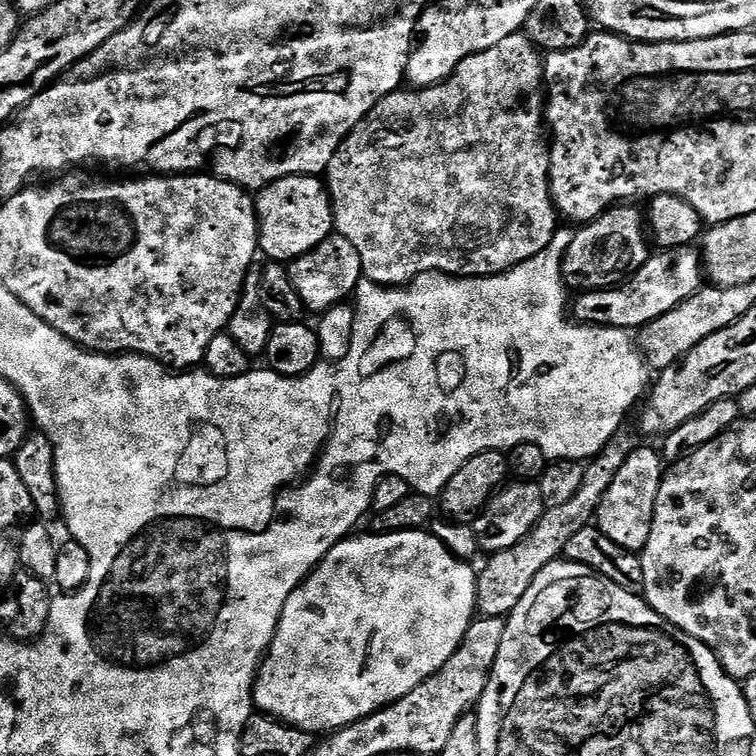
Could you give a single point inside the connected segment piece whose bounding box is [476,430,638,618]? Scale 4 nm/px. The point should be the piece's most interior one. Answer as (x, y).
(507, 575)

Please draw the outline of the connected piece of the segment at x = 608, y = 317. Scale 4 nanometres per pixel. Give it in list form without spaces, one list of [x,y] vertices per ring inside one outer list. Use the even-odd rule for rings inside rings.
[[[695,247],[660,250],[649,255],[648,261],[634,275],[615,288],[599,288],[597,292],[579,293],[573,304],[571,301],[570,316],[581,324],[639,330],[654,322],[654,318],[662,318],[666,310],[674,310],[674,306],[686,302],[686,298],[700,291],[700,276],[702,280],[702,256]]]

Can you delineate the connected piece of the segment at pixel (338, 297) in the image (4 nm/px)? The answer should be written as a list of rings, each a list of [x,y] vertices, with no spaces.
[[[335,234],[318,242],[314,250],[291,261],[287,269],[290,282],[294,282],[294,290],[298,290],[298,298],[302,298],[305,309],[313,314],[330,310],[335,304],[345,303],[355,293],[364,276],[362,258],[358,258],[358,250],[354,250],[353,244],[346,242],[346,238]]]

